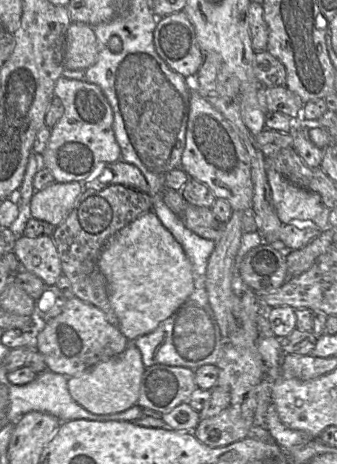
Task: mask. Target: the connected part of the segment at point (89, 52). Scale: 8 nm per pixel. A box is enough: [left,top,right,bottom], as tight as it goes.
[64,22,98,70]

